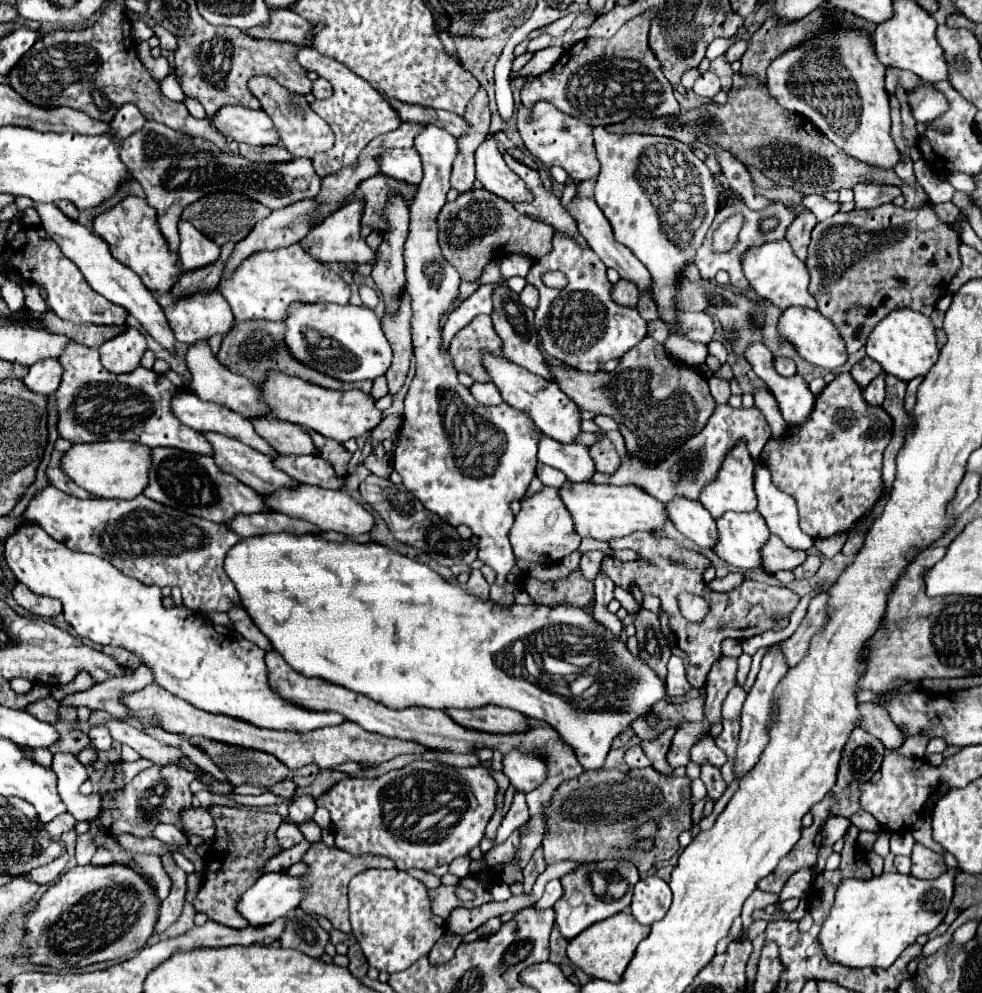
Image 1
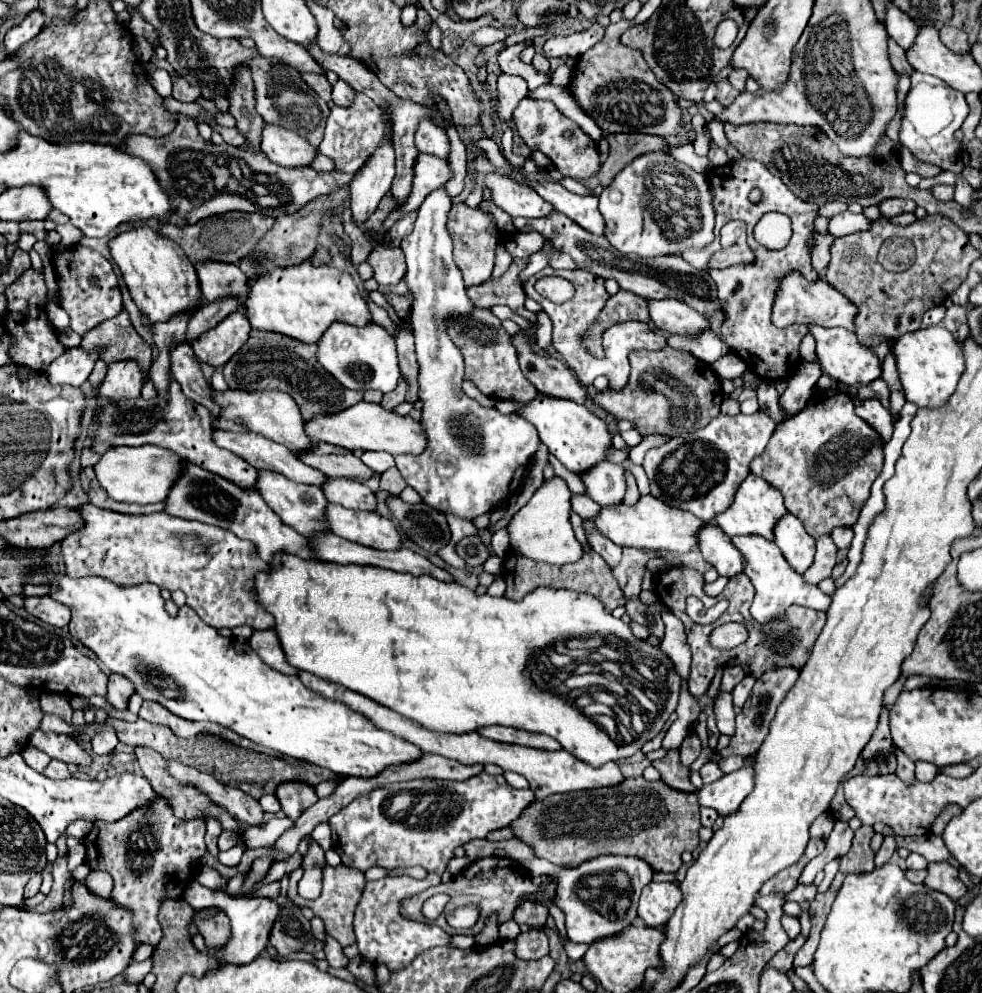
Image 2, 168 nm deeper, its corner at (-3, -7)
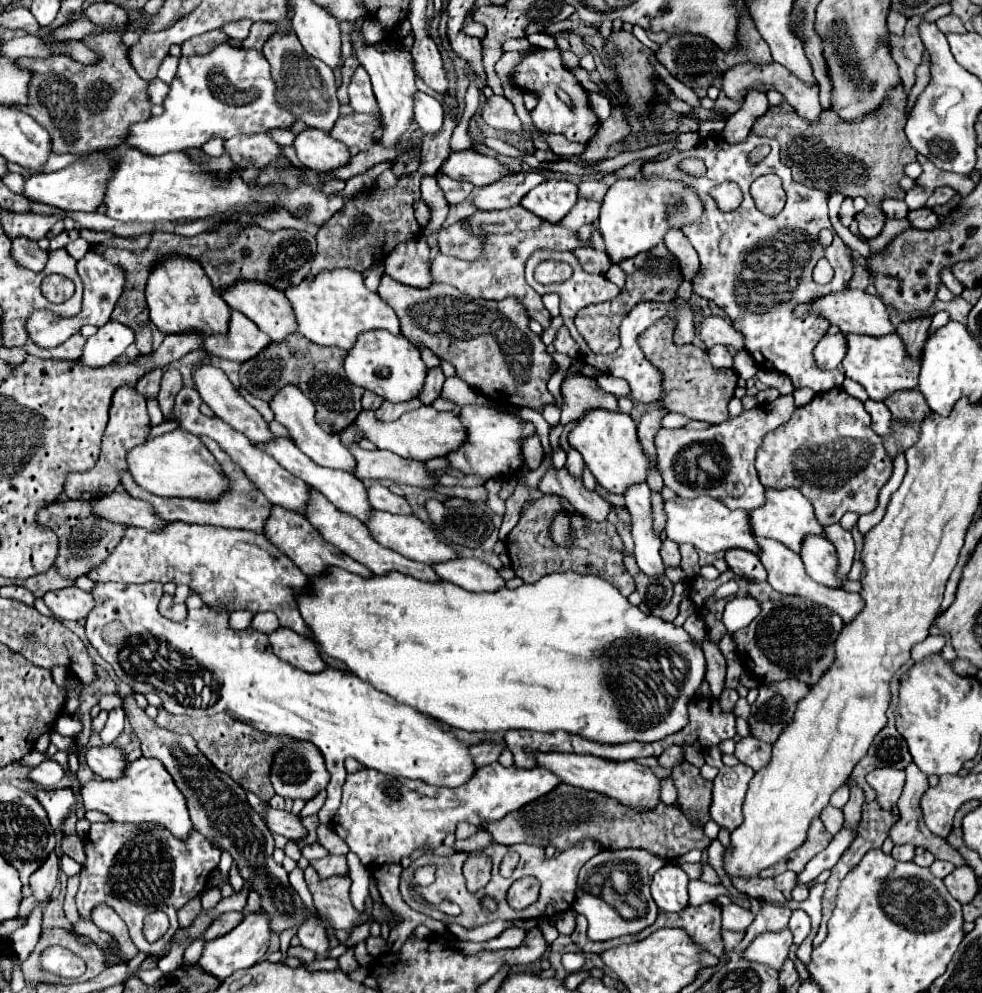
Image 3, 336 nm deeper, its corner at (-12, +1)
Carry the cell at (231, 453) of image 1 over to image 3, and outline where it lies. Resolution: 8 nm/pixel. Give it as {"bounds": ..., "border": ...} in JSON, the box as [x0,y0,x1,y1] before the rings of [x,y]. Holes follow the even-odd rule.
{"bounds":[303,487,439,581],"border":[[[309,487],[309,499],[305,503],[305,511],[303,515],[311,521],[311,525],[325,537],[325,541],[329,541],[331,545],[335,545],[339,551],[347,553],[351,559],[363,563],[367,569],[371,569],[375,575],[383,575],[383,573],[389,573],[389,571],[399,571],[399,573],[405,573],[405,575],[411,575],[411,577],[417,577],[421,581],[439,581],[439,577],[433,573],[433,569],[427,565],[427,563],[419,563],[419,561],[411,561],[379,543],[373,541],[373,537],[369,535],[367,527],[351,517],[349,513],[343,513],[339,511],[323,493],[319,493],[317,489]]]}

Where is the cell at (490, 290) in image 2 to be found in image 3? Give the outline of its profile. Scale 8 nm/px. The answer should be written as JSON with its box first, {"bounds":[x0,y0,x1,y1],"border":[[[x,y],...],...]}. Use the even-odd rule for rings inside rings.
{"bounds":[431,223,583,329],"border":[[[543,223],[537,231],[531,233],[511,233],[511,235],[489,235],[483,257],[479,257],[477,263],[469,263],[469,261],[461,261],[455,257],[447,257],[447,255],[437,255],[431,263],[431,277],[435,283],[449,283],[453,287],[457,287],[463,295],[473,297],[473,299],[505,299],[505,297],[517,297],[525,311],[529,313],[531,319],[539,321],[543,325],[543,329],[551,327],[551,315],[549,311],[543,307],[541,303],[541,295],[527,285],[525,275],[523,275],[523,267],[529,259],[531,253],[535,253],[537,249],[557,249],[557,251],[571,251],[575,247],[579,247],[583,243],[577,241],[575,231],[563,229],[559,225],[551,225],[551,223]]]}

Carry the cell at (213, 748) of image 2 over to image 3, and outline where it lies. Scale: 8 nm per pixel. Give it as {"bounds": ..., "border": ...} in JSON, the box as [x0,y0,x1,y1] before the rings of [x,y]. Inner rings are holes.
{"bounds":[155,709,291,801],"border":[[[159,709],[159,715],[155,719],[163,729],[179,733],[179,735],[191,735],[197,741],[197,749],[223,773],[233,777],[235,783],[239,783],[245,791],[255,793],[261,801],[269,801],[273,797],[273,785],[271,785],[271,761],[275,761],[275,755],[291,743],[287,737],[271,737],[267,733],[255,731],[251,725],[233,719],[227,713],[217,713],[211,717],[183,717],[183,715],[171,715],[165,709]]]}

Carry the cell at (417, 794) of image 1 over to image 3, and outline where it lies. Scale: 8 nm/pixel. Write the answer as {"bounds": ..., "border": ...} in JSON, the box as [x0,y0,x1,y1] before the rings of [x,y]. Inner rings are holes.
{"bounds":[333,763,561,867],"border":[[[491,763],[491,765],[475,771],[475,775],[467,783],[463,783],[461,787],[455,787],[455,789],[431,787],[431,789],[423,791],[423,789],[415,789],[417,783],[423,783],[423,781],[391,777],[391,775],[379,773],[375,769],[361,769],[353,775],[347,775],[347,781],[343,785],[341,807],[339,807],[337,815],[333,817],[333,829],[337,831],[339,837],[345,839],[349,849],[361,859],[363,865],[373,867],[373,865],[399,863],[403,857],[409,857],[417,849],[425,849],[425,847],[437,849],[439,845],[443,845],[443,841],[449,833],[455,833],[457,823],[465,821],[465,823],[483,827],[485,823],[499,821],[505,815],[509,815],[509,813],[521,809],[523,805],[539,799],[541,795],[549,793],[561,781],[543,767],[535,767],[535,769],[527,771],[527,769],[501,767],[499,763]]]}

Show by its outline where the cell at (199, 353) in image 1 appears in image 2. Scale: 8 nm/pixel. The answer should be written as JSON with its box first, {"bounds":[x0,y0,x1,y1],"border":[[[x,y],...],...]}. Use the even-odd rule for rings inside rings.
{"bounds":[216,391,314,453],"border":[[[216,391],[216,403],[222,407],[220,421],[236,421],[242,419],[246,427],[254,433],[260,433],[280,445],[286,445],[292,453],[304,453],[314,447],[314,441],[304,431],[304,421],[296,401],[282,391]]]}

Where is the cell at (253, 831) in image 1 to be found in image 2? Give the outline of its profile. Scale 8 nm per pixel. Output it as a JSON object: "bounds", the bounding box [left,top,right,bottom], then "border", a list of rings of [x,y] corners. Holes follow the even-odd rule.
{"bounds":[196,913,230,949],"border":[[[218,913],[216,917],[210,917],[210,919],[198,917],[196,923],[198,923],[200,935],[204,937],[208,949],[210,947],[222,947],[222,945],[228,943],[228,939],[230,939],[230,921],[228,921],[226,913]]]}

